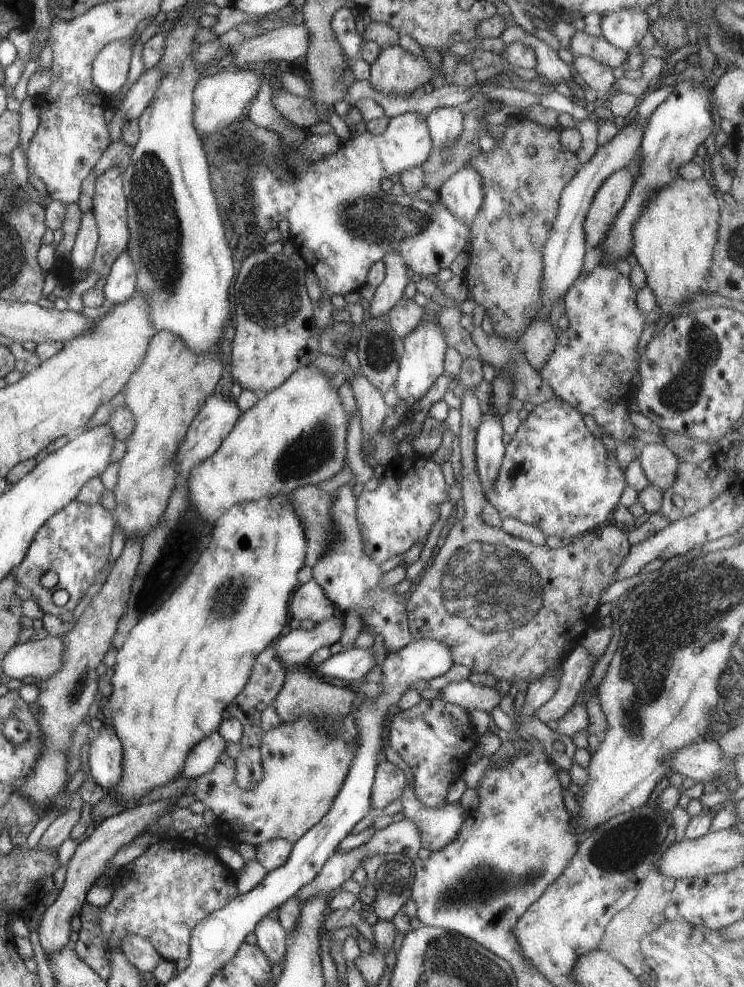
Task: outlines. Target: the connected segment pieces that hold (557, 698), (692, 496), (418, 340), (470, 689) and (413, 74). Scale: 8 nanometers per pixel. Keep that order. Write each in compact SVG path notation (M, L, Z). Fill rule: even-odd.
M580 644L572 646L565 654L560 665L560 678L554 696L543 704L533 717L540 722L557 721L566 711L571 709L576 697L592 674L594 659Z
M679 461L675 480L662 490L662 500L655 513L667 521L693 514L711 504L711 500L718 495L710 484L711 480L698 465Z
M430 301L427 302L428 303L423 307L426 316L422 324L402 340L403 353L398 360L396 380L394 381L394 394L396 395L396 400L398 402L403 400L403 402L411 406L417 400L420 400L435 380L443 374L442 361L447 346L443 341L443 336L441 335L438 325L432 322L432 316L443 307L439 307Z
M465 680L463 682L449 683L438 692L441 693L441 700L444 703L459 706L465 711L479 710L491 713L491 710L497 706L505 691L506 688L502 685L486 688L479 684L473 685Z
M398 44L381 46L379 56L369 65L368 81L371 88L381 94L411 94L414 88L429 82L431 76L440 70L433 68L423 55L413 56Z

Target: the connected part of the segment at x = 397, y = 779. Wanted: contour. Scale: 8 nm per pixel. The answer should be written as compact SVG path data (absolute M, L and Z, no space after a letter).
M381 760L374 773L370 791L370 806L382 810L388 803L400 799L400 793L405 786L405 774L397 766Z

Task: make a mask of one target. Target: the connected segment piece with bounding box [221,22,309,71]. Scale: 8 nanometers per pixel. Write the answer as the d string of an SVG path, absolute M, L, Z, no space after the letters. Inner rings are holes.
M302 22L299 25L280 26L245 40L238 46L233 60L225 68L221 68L221 71L249 68L257 62L271 62L271 60L291 63L297 57L304 57L307 54L307 46L309 46L309 34Z

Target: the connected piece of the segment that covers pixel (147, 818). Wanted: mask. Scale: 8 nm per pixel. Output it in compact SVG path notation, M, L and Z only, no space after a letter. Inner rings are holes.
M174 799L157 800L157 802L143 801L130 806L116 816L105 818L95 827L93 832L75 848L71 859L66 863L66 874L63 887L58 892L56 900L45 908L41 923L37 927L37 940L46 957L56 954L61 948L69 945L70 921L80 914L86 903L85 897L94 881L104 872L108 861L116 855L118 849L126 843L140 836L147 826L156 820L164 811L173 805Z

